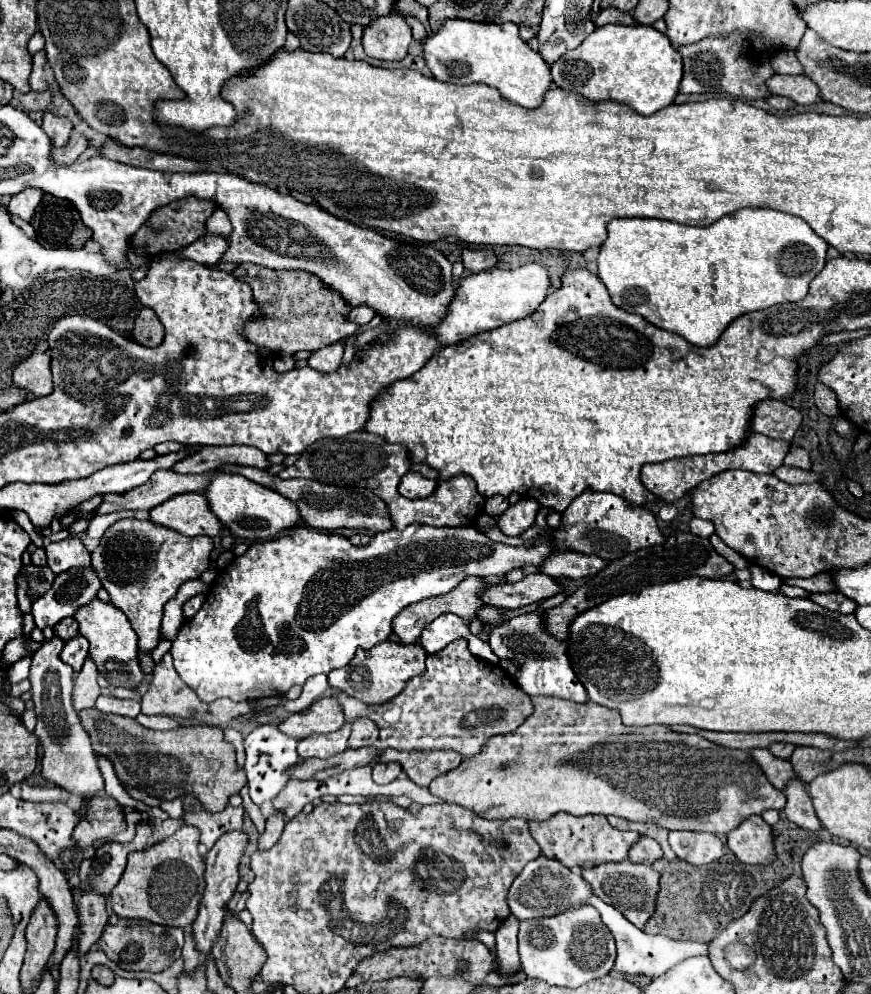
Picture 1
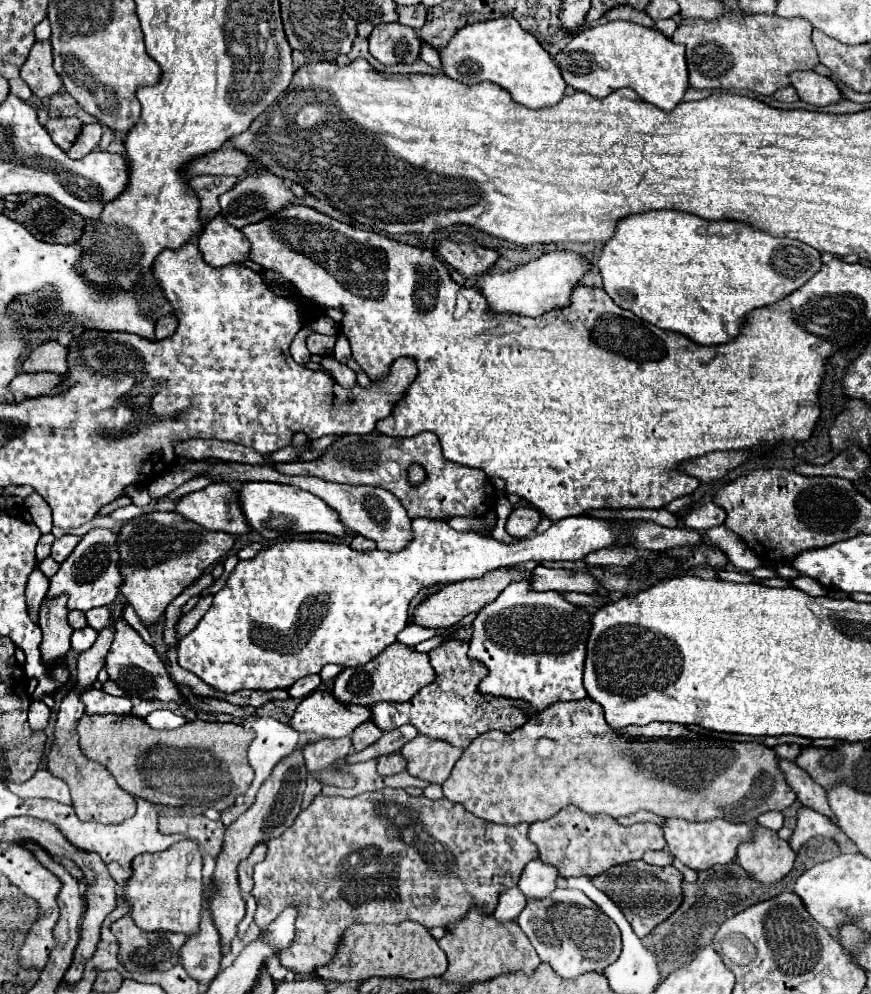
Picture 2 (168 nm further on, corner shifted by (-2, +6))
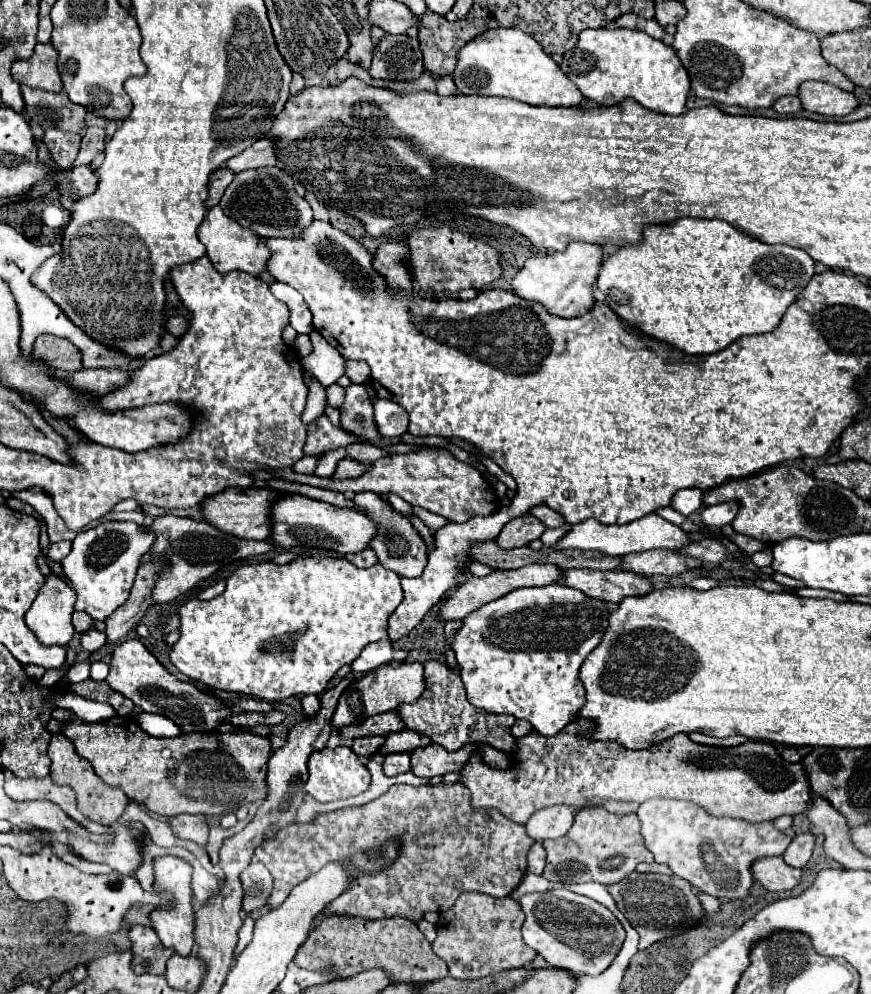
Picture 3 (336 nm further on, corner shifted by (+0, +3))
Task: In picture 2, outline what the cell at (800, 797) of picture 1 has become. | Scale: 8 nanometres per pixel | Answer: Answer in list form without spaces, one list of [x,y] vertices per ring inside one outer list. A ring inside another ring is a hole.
[[[802,806],[798,810],[798,824],[794,828],[794,834],[790,838],[790,846],[794,852],[800,850],[800,846],[804,842],[808,842],[814,836],[828,836],[832,840],[836,840],[840,846],[850,844],[850,838],[836,826],[836,822],[812,808]]]

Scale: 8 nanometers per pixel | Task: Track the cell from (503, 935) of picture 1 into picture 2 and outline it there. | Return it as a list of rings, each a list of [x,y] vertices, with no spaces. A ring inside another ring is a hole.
[[[518,888],[504,890],[500,894],[500,904],[498,904],[496,912],[494,912],[494,918],[500,924],[514,922],[520,916],[520,912],[524,910],[524,904],[526,904],[526,898],[524,898],[524,894]]]

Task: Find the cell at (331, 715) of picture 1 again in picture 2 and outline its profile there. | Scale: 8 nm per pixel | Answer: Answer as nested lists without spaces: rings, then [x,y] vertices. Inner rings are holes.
[[[314,690],[302,698],[290,726],[296,732],[310,732],[320,738],[350,736],[356,726],[370,720],[370,710],[356,704],[340,704],[334,694]]]

